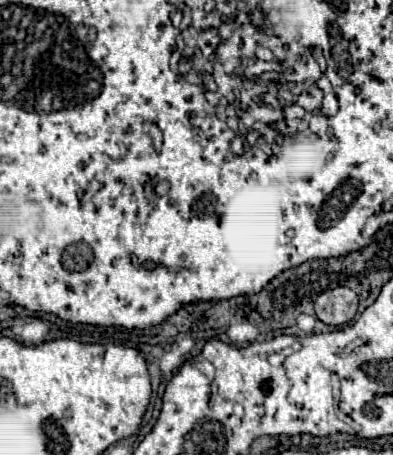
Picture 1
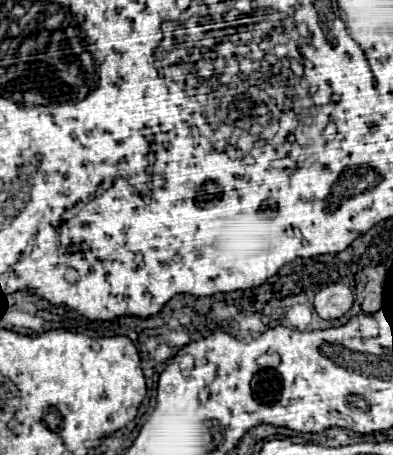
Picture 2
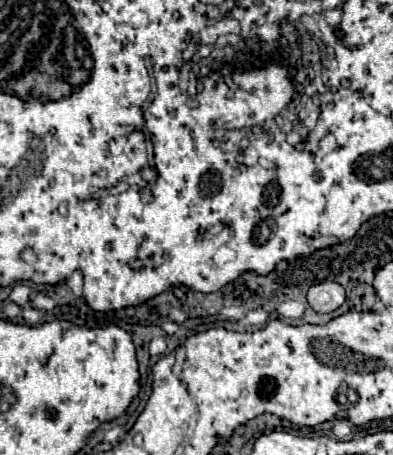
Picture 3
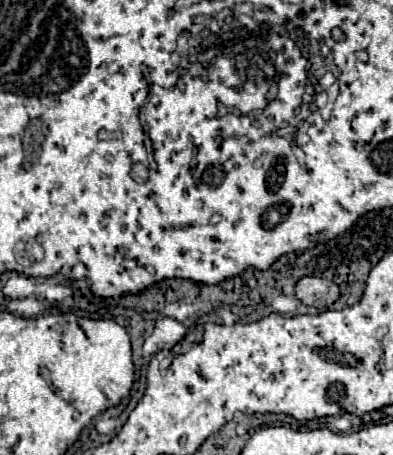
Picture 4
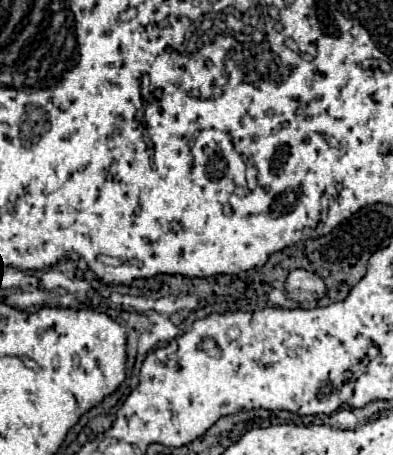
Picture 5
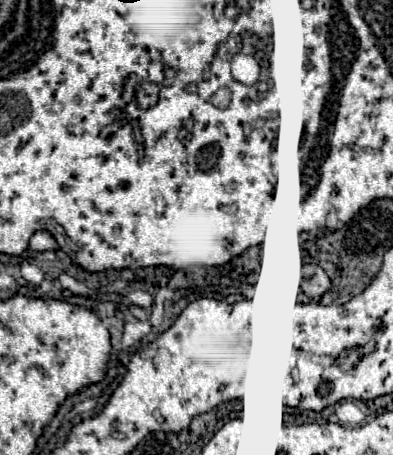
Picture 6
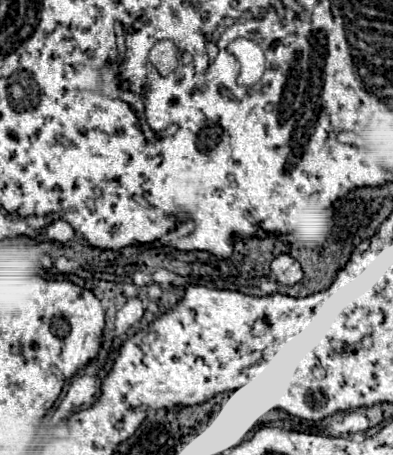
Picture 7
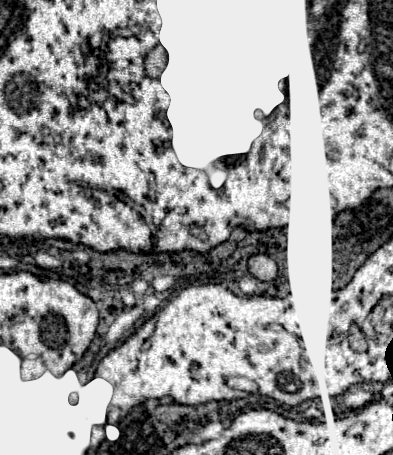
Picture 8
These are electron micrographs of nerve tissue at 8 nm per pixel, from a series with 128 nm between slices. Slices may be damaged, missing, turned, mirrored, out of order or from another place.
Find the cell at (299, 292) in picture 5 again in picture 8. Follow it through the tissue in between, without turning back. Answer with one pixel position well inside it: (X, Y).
(263, 268)

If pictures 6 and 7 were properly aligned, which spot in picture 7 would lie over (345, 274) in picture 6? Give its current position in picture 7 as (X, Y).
(324, 269)

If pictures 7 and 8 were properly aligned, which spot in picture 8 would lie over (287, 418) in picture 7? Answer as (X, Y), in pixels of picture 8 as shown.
(270, 404)

